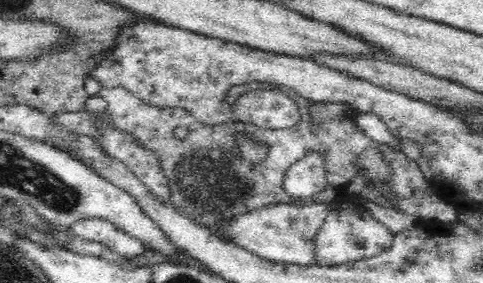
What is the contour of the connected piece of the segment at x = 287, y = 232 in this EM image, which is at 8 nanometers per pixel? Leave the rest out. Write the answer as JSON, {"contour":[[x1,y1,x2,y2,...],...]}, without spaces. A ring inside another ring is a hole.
{"contour":[[316,203,309,206,290,204,273,204,262,207,232,219,230,223,220,223,215,230,228,230,234,236,234,243,250,250,259,258,279,263,280,265,300,265,302,267,318,266,314,241,325,222,325,217,333,203]]}

